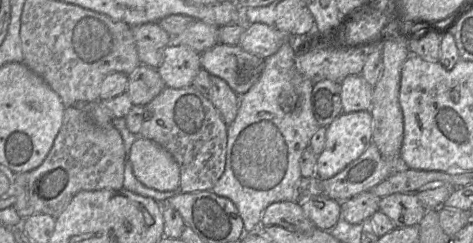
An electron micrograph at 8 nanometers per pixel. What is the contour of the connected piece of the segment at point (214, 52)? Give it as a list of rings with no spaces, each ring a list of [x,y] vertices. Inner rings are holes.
[[[217,43],[200,54],[201,68],[224,80],[238,96],[246,94],[258,81],[264,62],[239,45]]]

